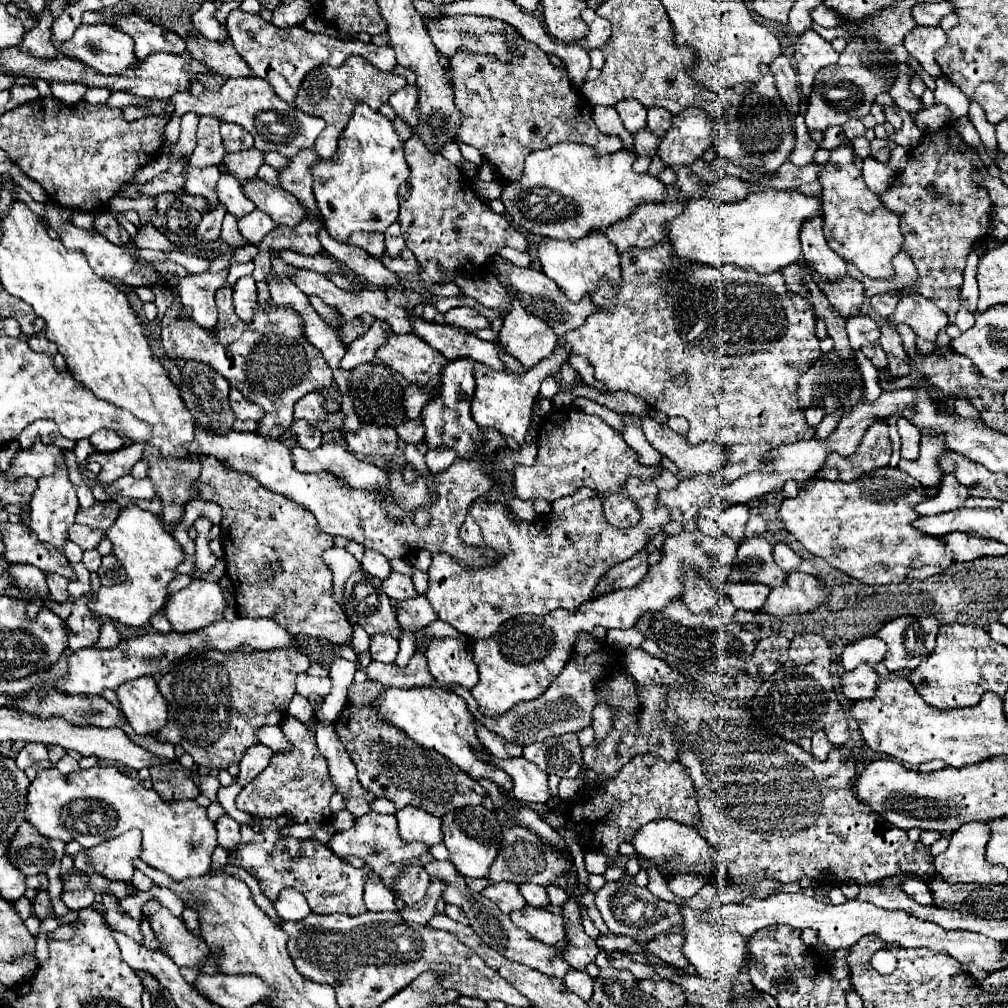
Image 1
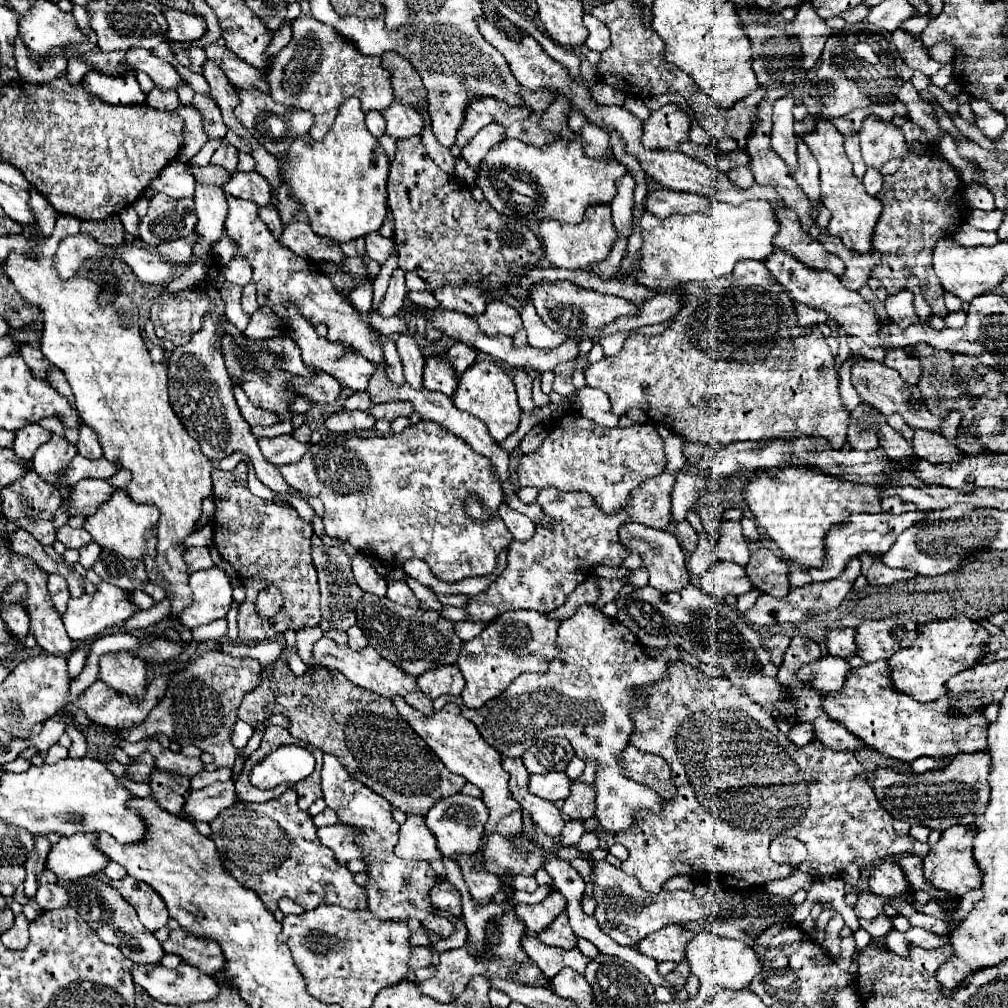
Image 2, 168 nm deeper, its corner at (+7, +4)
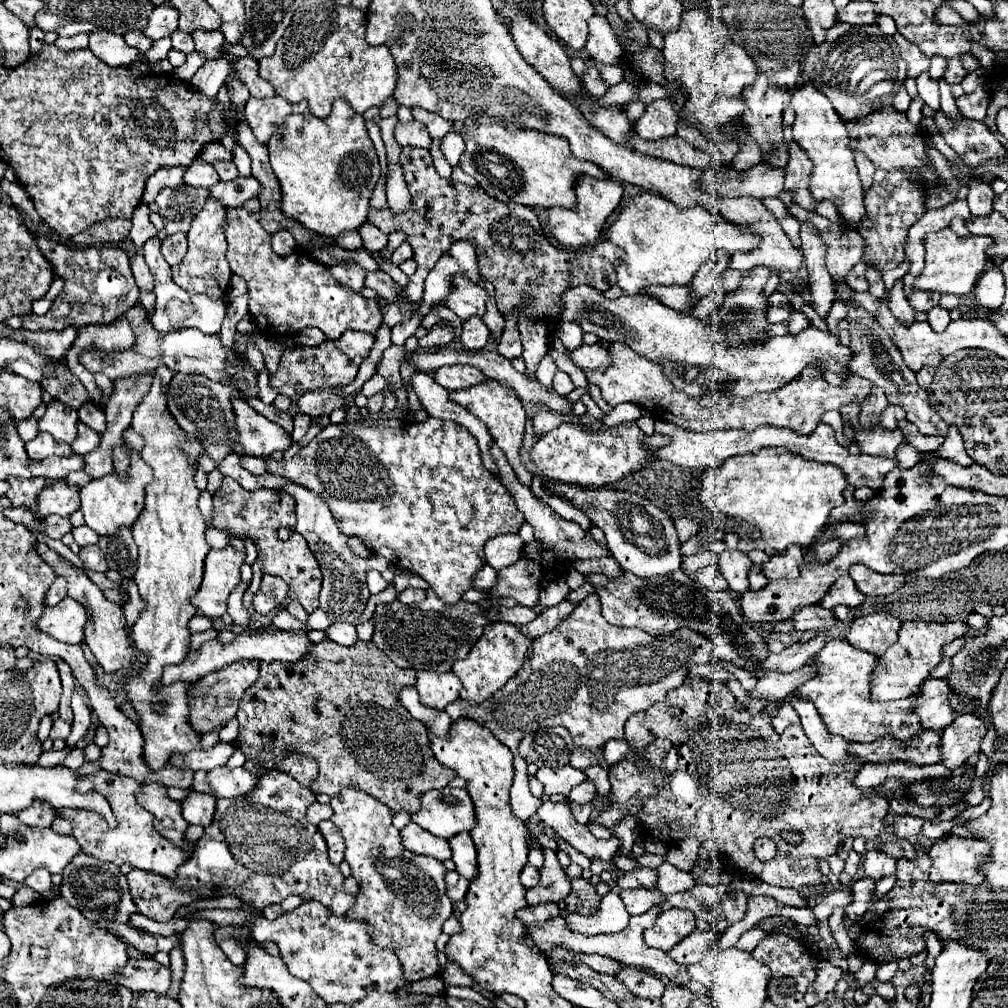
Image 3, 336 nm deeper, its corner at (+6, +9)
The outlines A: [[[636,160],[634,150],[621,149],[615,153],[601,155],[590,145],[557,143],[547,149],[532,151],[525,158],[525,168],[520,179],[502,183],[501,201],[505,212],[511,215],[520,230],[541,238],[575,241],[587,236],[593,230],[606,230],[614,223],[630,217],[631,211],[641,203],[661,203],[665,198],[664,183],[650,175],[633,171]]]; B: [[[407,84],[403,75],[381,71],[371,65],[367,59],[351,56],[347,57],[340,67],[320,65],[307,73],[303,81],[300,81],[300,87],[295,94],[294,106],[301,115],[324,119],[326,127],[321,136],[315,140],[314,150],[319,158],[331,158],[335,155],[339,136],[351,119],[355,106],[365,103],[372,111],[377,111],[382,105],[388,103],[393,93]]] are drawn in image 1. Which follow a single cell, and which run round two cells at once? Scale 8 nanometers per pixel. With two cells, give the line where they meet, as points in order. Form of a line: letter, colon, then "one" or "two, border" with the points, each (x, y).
A: one
B: one

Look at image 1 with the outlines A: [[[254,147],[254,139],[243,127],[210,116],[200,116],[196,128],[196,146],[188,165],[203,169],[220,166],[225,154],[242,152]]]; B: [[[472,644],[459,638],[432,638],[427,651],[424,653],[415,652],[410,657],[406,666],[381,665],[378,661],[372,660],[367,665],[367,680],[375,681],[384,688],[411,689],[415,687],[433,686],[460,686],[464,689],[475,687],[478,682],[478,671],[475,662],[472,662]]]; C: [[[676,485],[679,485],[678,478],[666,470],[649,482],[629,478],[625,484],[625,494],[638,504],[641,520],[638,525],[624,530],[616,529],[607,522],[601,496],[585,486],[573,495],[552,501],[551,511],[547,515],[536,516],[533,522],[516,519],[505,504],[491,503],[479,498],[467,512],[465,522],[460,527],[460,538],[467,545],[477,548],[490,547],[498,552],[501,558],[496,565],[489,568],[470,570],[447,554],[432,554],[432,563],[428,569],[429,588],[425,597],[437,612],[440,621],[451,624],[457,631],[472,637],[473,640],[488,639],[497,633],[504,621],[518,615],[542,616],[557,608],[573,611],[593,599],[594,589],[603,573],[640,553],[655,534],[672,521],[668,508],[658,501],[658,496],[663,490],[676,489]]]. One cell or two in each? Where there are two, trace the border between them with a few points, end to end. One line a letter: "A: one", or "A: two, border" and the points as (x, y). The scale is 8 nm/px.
A: two, border (221, 122), (219, 134), (226, 153)
B: two, border (424, 653), (428, 672), (437, 684)
C: one

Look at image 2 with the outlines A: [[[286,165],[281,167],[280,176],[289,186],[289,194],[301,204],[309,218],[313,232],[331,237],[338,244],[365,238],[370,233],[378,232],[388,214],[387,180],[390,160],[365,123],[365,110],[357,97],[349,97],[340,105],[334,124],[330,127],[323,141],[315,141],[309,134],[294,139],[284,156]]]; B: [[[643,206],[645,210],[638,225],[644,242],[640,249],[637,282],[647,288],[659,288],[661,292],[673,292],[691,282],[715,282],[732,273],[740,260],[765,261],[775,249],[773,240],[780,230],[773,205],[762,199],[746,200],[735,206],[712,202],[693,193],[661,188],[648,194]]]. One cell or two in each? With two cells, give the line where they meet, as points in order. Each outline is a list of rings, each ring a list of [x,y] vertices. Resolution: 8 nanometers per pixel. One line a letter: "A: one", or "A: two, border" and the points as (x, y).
A: one
B: two, border (713, 202), (702, 211), (670, 214), (663, 217), (644, 210)

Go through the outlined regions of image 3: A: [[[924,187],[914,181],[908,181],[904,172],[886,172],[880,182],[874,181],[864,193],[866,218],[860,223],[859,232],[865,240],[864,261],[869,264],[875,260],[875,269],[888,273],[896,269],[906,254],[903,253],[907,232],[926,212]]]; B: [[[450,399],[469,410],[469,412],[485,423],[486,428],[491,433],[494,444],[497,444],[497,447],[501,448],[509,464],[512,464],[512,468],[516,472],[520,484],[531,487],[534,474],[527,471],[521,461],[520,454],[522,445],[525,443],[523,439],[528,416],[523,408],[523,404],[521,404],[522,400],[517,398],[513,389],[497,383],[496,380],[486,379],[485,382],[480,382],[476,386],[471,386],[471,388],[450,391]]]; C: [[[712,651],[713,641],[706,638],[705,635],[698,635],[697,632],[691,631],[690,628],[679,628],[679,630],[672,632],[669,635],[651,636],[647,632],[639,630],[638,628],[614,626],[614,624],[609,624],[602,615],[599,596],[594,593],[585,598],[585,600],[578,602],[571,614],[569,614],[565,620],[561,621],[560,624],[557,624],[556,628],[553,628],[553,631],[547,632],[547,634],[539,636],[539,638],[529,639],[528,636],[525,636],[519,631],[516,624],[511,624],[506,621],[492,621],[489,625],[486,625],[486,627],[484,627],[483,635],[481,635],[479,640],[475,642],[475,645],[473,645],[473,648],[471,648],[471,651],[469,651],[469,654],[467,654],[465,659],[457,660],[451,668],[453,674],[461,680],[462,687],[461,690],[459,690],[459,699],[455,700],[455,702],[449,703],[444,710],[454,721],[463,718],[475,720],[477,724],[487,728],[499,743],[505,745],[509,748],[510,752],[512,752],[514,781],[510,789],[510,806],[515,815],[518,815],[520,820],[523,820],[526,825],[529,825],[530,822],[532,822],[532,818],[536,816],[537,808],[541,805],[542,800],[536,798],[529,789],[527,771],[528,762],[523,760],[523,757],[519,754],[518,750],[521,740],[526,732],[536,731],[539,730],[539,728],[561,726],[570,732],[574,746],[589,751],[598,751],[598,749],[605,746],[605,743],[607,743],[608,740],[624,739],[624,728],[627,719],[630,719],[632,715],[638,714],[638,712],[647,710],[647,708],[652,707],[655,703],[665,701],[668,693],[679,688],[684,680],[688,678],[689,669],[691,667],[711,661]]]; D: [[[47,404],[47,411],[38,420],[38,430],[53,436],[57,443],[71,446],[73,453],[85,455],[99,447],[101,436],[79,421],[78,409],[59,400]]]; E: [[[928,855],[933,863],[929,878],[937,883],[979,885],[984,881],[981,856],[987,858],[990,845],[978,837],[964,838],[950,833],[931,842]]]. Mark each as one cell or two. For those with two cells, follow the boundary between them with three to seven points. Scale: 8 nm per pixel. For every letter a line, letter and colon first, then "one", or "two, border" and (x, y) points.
A: one
B: one
C: two, border (532, 639), (526, 647), (525, 658), (522, 664), (492, 695), (480, 703), (459, 698)
D: two, border (78, 420), (76, 423), (76, 437), (69, 444)
E: one

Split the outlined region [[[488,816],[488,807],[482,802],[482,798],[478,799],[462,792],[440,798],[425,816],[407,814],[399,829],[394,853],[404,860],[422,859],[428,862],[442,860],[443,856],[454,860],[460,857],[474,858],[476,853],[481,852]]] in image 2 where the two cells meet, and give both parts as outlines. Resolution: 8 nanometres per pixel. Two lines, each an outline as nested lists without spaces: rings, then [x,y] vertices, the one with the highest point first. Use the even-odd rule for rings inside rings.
[[[458,792],[450,797],[440,798],[425,815],[425,825],[436,836],[438,849],[444,857],[457,860],[460,857],[474,858],[481,852],[485,840],[485,826],[488,822],[489,811],[482,798]]]
[[[407,814],[399,829],[399,838],[394,853],[402,859],[416,859],[430,862],[442,860],[436,836],[425,825],[425,816]]]

